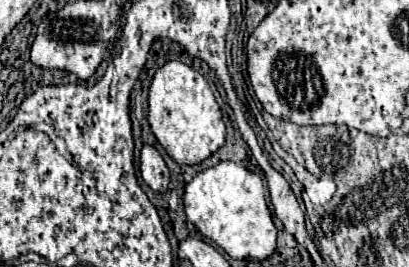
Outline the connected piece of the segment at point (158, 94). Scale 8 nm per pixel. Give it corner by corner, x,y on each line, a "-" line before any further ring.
180,61
162,65
150,83
148,103
148,123
152,133
178,165
198,165
224,145
226,125
222,121
222,111
208,81
192,67

